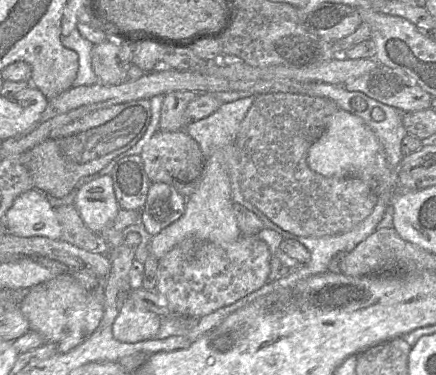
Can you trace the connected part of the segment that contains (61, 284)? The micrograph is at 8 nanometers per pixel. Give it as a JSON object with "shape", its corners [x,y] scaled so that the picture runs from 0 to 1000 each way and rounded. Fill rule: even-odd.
{"shape":[[[151,725],[85,757],[60,779],[44,827],[67,859],[69,880],[87,885],[106,915],[124,915],[149,944],[188,917],[222,877],[239,843],[241,781],[225,760],[218,776],[188,765]]]}

